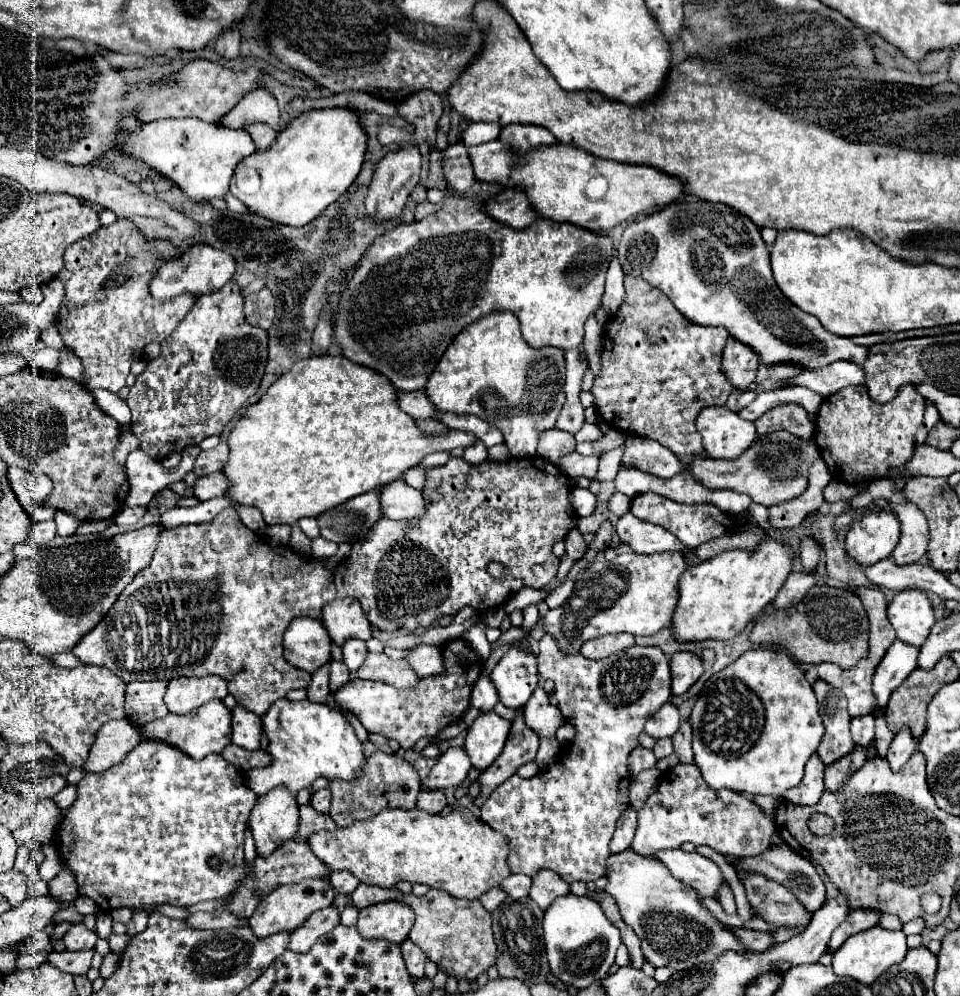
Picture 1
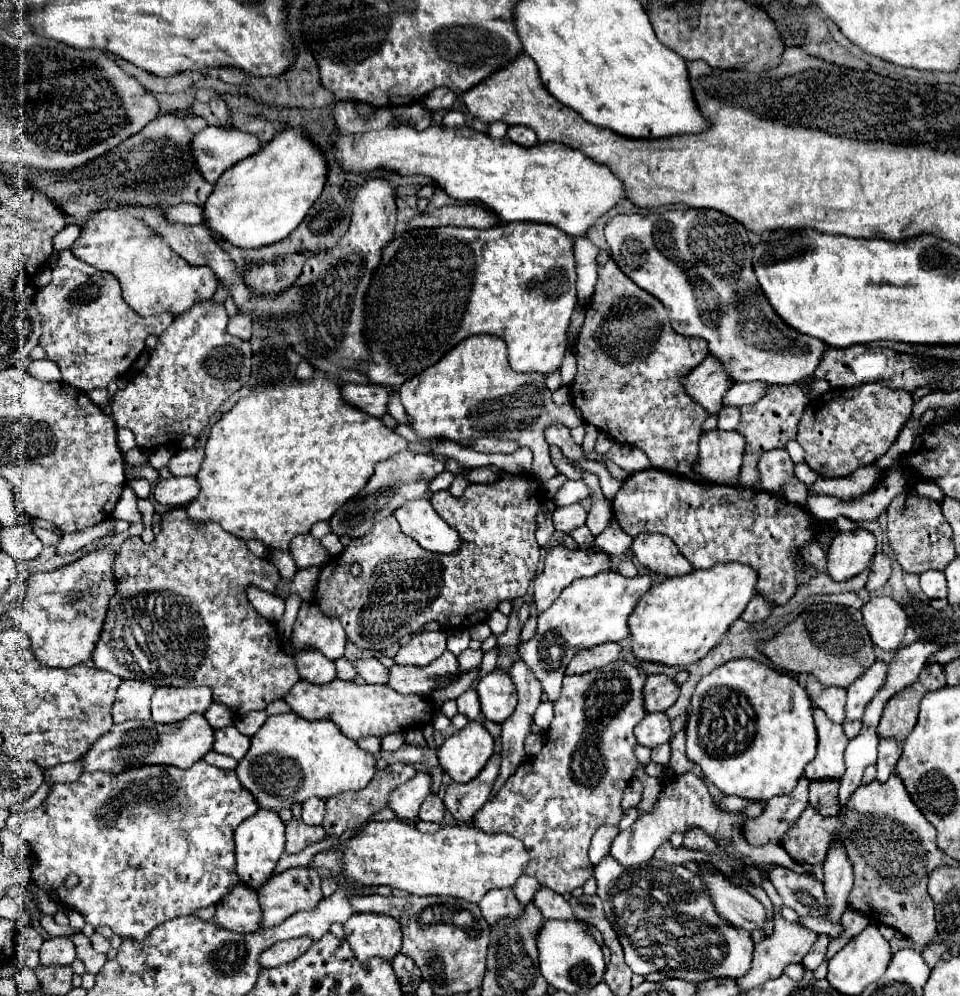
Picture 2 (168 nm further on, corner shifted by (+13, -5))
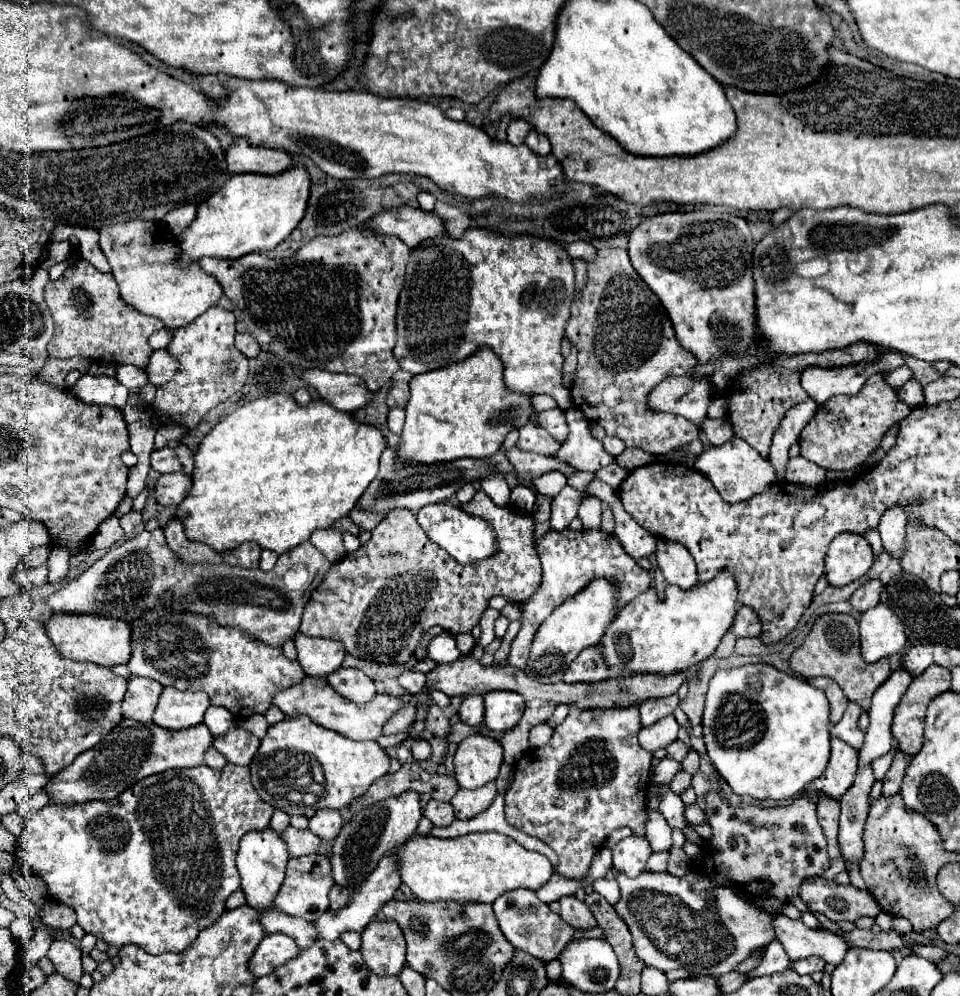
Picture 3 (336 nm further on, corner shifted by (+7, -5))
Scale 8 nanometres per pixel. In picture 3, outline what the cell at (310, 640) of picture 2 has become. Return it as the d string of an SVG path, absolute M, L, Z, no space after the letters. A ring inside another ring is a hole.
M297 632L295 646L299 654L297 660L307 676L325 678L333 670L341 668L341 662L345 658L345 648L339 644L339 640L313 638L313 636L303 636L303 632Z

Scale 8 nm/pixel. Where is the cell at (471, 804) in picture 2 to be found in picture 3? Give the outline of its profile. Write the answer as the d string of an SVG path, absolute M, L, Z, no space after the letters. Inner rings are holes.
M495 782L485 784L479 790L463 790L463 788L459 788L457 794L451 798L451 806L455 810L455 818L469 820L469 818L481 814L487 806L491 806L495 794L497 794Z

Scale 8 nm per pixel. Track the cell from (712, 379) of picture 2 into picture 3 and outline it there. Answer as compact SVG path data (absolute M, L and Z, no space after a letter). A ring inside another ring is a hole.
M671 376L649 396L651 408L685 416L699 428L707 418L711 402L711 380L691 380L691 376Z

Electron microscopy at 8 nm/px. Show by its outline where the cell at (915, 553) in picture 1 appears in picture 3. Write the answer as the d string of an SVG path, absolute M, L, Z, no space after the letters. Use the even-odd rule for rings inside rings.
M875 578L875 580L869 580L865 582L861 588L855 590L855 594L851 596L851 604L855 610L859 612L865 612L869 608L875 608L879 604L879 594L881 594L881 580Z

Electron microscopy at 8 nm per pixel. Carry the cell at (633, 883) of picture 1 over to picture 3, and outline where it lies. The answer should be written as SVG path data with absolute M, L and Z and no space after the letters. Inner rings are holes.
M617 872L621 900L615 912L631 928L635 938L635 954L647 968L661 972L685 968L689 976L723 976L735 970L755 950L769 944L775 934L771 930L771 914L747 904L733 888L715 888L711 880L689 872L683 878L669 872L647 872L639 878L623 876ZM673 960L673 962L649 962Z

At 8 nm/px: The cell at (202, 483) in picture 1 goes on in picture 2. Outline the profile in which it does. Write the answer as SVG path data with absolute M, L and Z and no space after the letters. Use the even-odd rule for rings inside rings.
M171 476L167 480L159 480L153 488L155 500L165 506L185 506L199 494L199 486L195 478L177 478Z

